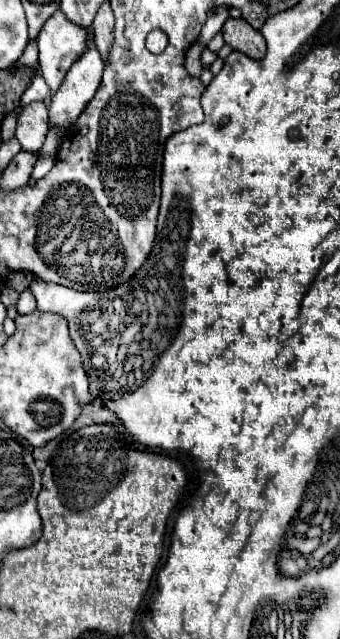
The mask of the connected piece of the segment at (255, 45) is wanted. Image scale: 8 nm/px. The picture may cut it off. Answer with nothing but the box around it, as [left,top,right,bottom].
[222,18,266,60]

